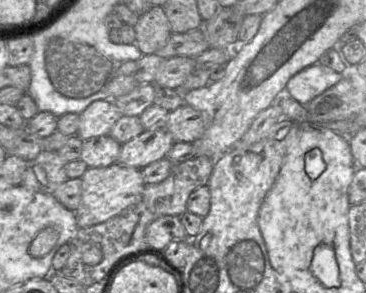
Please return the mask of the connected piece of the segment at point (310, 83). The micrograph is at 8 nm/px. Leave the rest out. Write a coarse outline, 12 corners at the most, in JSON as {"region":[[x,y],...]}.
{"region":[[316,63],[290,78],[285,95],[306,106],[342,73]]}

